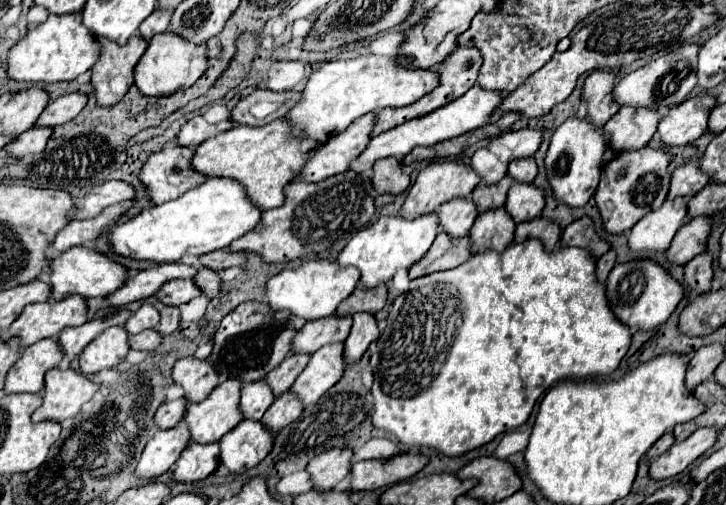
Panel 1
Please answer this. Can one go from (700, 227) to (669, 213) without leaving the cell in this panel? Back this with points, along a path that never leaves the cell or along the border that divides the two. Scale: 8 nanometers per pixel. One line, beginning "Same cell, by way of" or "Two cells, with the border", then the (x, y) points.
Two cells, with the border (666, 251), (668, 250), (668, 247), (670, 246), (670, 243), (672, 242), (674, 235), (680, 230), (680, 227), (684, 225), (686, 220)

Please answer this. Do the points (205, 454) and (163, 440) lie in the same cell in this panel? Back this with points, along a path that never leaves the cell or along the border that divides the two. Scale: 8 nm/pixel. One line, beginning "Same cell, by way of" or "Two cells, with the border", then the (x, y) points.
Two cells, with the border (173, 470), (174, 463), (176, 463), (176, 461), (180, 458), (182, 451), (186, 448), (186, 445), (188, 445), (189, 442)

